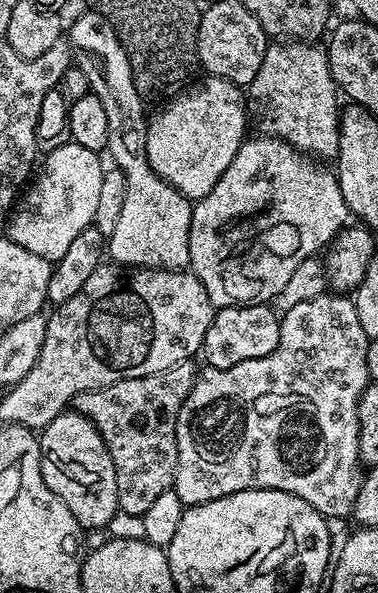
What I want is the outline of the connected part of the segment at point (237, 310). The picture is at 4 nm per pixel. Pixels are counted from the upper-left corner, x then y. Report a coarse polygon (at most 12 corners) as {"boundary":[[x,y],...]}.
{"boundary":[[268,303],[213,313],[200,355],[211,368],[267,358],[279,346]]}

